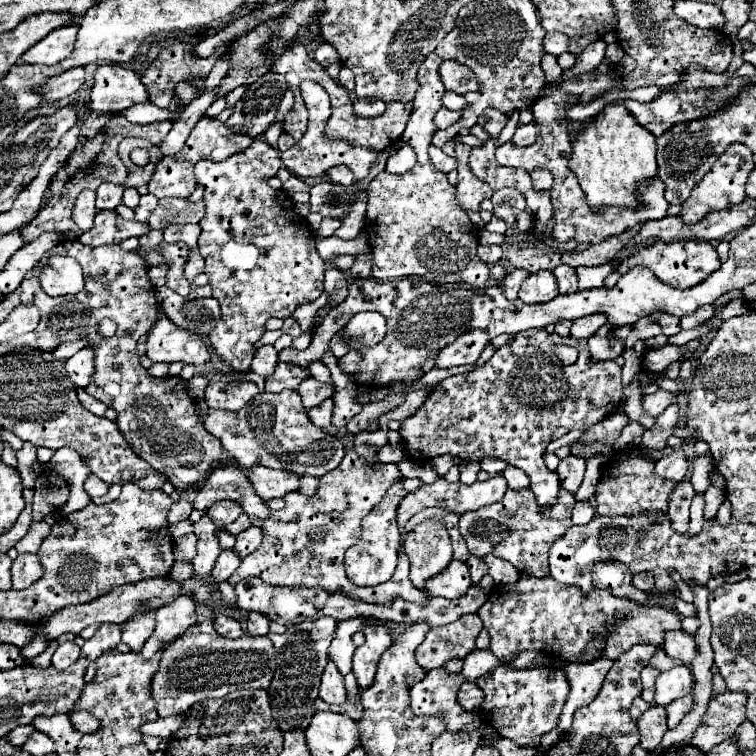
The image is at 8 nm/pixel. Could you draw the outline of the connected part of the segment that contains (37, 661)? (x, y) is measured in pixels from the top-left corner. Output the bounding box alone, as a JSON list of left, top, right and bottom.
[30,640,58,668]

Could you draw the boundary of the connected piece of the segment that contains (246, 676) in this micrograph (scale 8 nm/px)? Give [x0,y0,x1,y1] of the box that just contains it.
[152,622,276,718]

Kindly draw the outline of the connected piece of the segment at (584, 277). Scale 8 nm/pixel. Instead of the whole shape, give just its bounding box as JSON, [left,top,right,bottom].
[576,262,616,290]

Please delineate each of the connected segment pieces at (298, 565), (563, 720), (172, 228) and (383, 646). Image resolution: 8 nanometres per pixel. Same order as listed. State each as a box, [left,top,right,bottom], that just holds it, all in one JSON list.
[[228,450,430,604],[556,660,612,734],[164,224,200,250],[352,624,392,688]]

